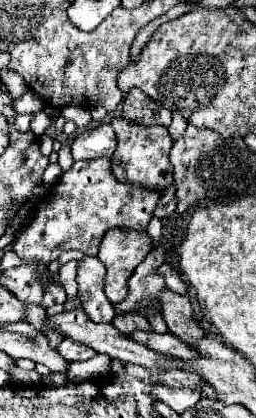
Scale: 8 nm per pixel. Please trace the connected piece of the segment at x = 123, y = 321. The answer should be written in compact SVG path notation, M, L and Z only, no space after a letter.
M123 313L123 315L115 315L113 325L121 331L121 333L133 333L133 331L153 331L151 323L137 315L137 313Z

